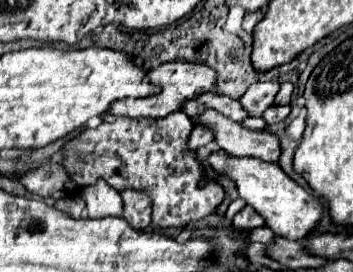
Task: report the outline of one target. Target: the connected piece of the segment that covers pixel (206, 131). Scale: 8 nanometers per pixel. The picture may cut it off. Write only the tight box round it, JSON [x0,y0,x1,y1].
[189,124,213,150]

